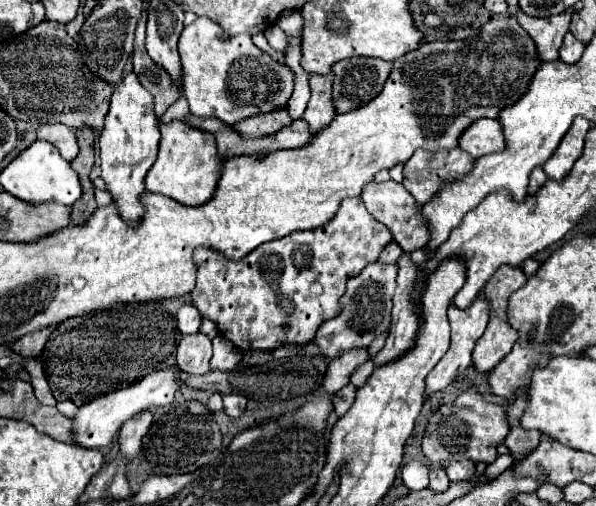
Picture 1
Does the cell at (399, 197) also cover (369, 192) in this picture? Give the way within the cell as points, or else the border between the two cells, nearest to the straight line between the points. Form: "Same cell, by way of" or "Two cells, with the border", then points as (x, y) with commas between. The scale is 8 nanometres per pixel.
Same cell, by way of (383, 197)

